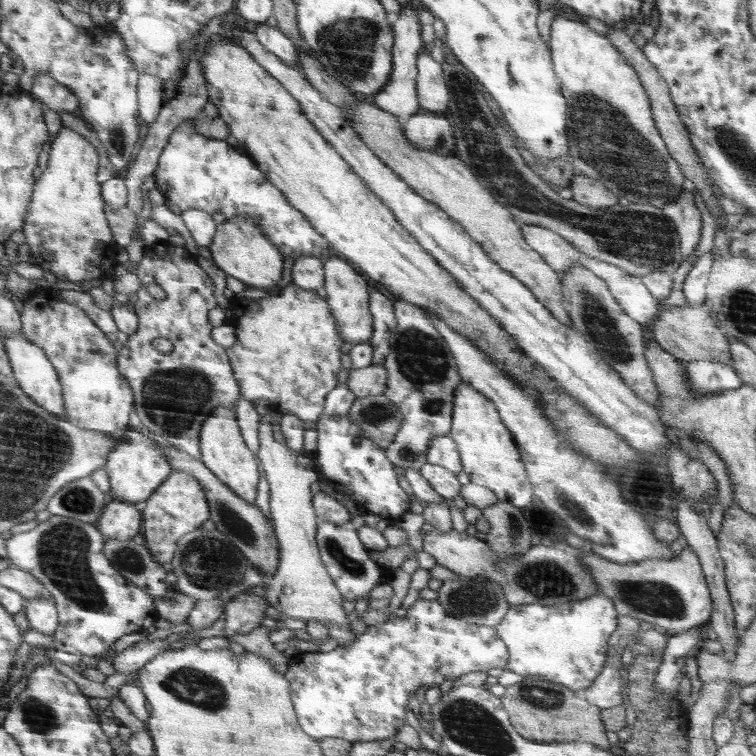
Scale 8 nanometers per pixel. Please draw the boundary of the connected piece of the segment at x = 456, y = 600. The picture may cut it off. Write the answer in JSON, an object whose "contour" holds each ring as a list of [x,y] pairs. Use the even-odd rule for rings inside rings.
{"contour":[[[479,574],[472,578],[460,576],[460,579],[452,581],[442,580],[442,586],[437,592],[437,601],[442,603],[450,615],[477,625],[498,626],[510,608],[501,586],[492,582],[486,574]]]}

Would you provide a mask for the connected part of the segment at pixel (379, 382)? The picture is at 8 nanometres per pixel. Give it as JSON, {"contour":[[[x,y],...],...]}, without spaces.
{"contour":[[[370,365],[363,369],[350,370],[346,386],[357,398],[379,396],[386,391],[388,375],[386,367],[382,365]]]}

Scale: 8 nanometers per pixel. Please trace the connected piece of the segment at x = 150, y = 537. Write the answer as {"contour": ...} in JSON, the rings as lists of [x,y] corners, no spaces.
{"contour":[[[174,471],[165,484],[149,498],[143,513],[145,514],[143,534],[146,545],[157,561],[168,564],[175,559],[181,538],[202,529],[202,524],[208,520],[212,509],[205,497],[202,481],[193,474]]]}

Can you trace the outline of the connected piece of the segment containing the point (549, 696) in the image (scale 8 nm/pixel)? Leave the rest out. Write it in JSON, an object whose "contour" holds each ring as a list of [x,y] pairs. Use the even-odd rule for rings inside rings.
{"contour":[[[532,675],[507,686],[501,699],[513,727],[530,741],[590,742],[605,750],[612,748],[606,740],[606,730],[600,720],[600,707],[561,684]]]}

